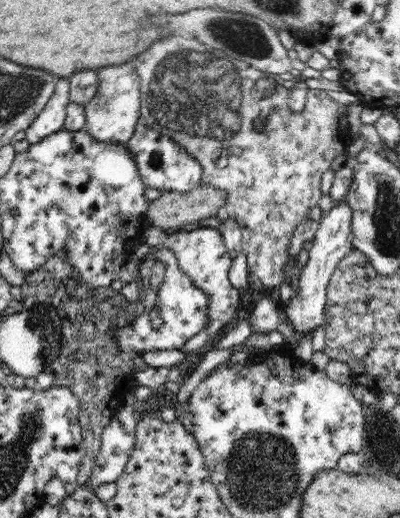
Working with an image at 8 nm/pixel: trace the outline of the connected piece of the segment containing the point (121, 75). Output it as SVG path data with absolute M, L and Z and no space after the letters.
M131 63L123 67L107 67L97 70L99 89L97 95L89 101L85 108L85 131L97 141L124 144L133 137L140 121L141 84L136 67Z

